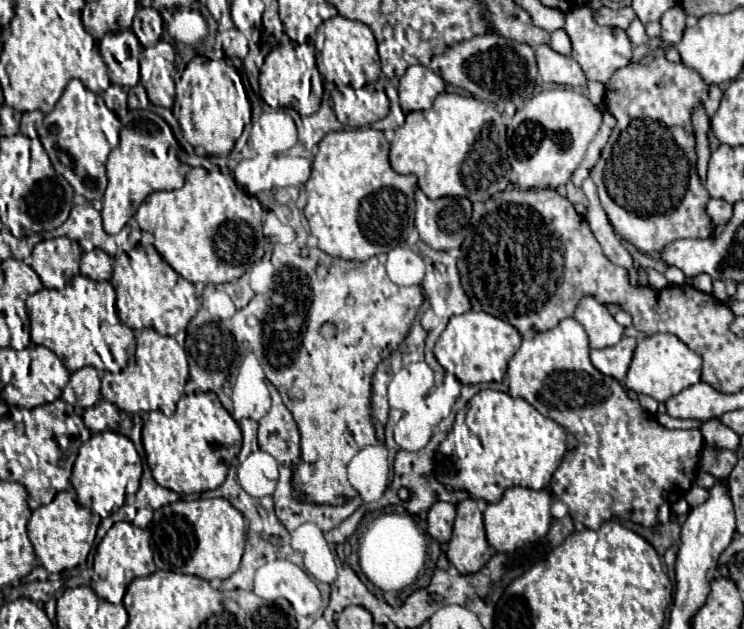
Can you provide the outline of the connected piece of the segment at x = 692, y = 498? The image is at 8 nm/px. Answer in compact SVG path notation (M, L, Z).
M693 485L693 487L689 489L689 493L685 495L685 499L687 499L689 507L697 507L697 505L705 503L705 499L709 499L709 491L703 489L703 487L699 487L699 485Z

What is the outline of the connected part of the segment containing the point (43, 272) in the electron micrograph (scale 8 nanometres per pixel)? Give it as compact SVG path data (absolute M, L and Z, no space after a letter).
M65 236L45 239L33 249L33 271L47 289L63 289L79 273L82 250Z

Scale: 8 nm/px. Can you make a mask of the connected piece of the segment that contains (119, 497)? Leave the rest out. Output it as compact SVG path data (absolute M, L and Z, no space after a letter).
M103 431L91 435L79 449L79 455L73 465L71 485L77 491L77 497L83 507L99 513L101 517L109 517L115 513L129 494L135 494L141 479L141 457L133 447L131 439L115 431Z

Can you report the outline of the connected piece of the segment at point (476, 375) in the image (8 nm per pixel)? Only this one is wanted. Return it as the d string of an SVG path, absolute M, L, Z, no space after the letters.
M463 313L449 319L447 329L435 343L435 357L447 373L453 373L463 385L477 385L497 381L501 383L507 375L507 363L521 345L519 331L503 319L489 313Z

